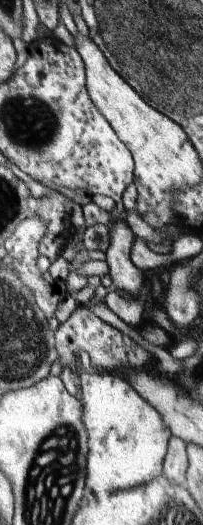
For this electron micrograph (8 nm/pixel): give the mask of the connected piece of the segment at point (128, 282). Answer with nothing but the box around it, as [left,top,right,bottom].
[105,219,146,296]

